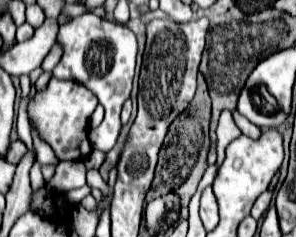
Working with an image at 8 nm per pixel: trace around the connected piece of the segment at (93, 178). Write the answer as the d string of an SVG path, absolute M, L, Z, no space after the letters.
M90 169L86 177L88 177L88 185L94 185L94 187L98 187L98 189L102 191L102 195L106 195L106 197L110 197L110 195L112 195L112 189L108 189L106 181L100 177L100 173L98 173L96 169Z

